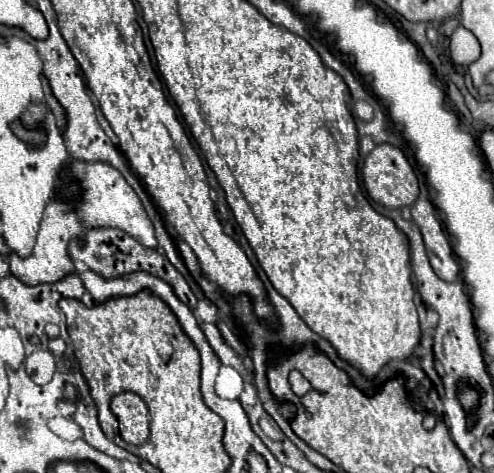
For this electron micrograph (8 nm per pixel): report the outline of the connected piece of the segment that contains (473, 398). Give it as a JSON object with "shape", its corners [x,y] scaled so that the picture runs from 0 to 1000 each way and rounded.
{"shape":[[[935,820],[931,833],[927,833],[927,846],[935,850],[935,858],[943,867],[955,867],[955,863],[968,858],[968,829],[955,825],[955,820]]]}

